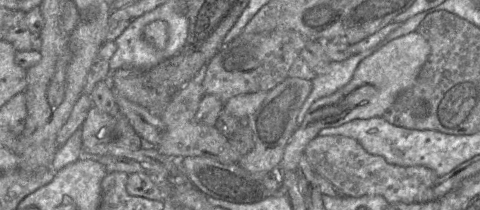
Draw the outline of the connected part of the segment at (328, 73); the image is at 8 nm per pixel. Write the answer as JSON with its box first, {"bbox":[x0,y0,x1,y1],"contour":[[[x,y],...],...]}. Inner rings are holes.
{"bbox":[297,46,376,126],"contour":[[[376,46],[352,55],[344,61],[331,62],[321,74],[313,79],[311,93],[305,100],[297,117],[298,126],[304,120],[311,105],[315,101],[335,93],[349,83],[358,65],[372,55],[375,49]]]}

